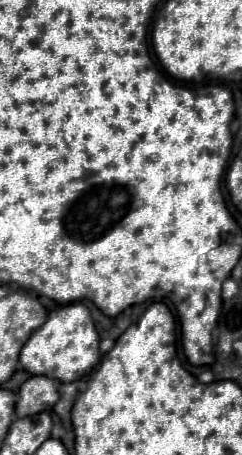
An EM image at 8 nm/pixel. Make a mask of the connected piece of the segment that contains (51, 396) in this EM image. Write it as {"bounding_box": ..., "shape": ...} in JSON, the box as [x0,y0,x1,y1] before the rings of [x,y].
{"bounding_box":[16,377,58,417],"shape":[[[30,377],[22,383],[18,401],[16,401],[16,417],[28,417],[40,411],[50,411],[58,401],[56,385],[50,377]]]}

